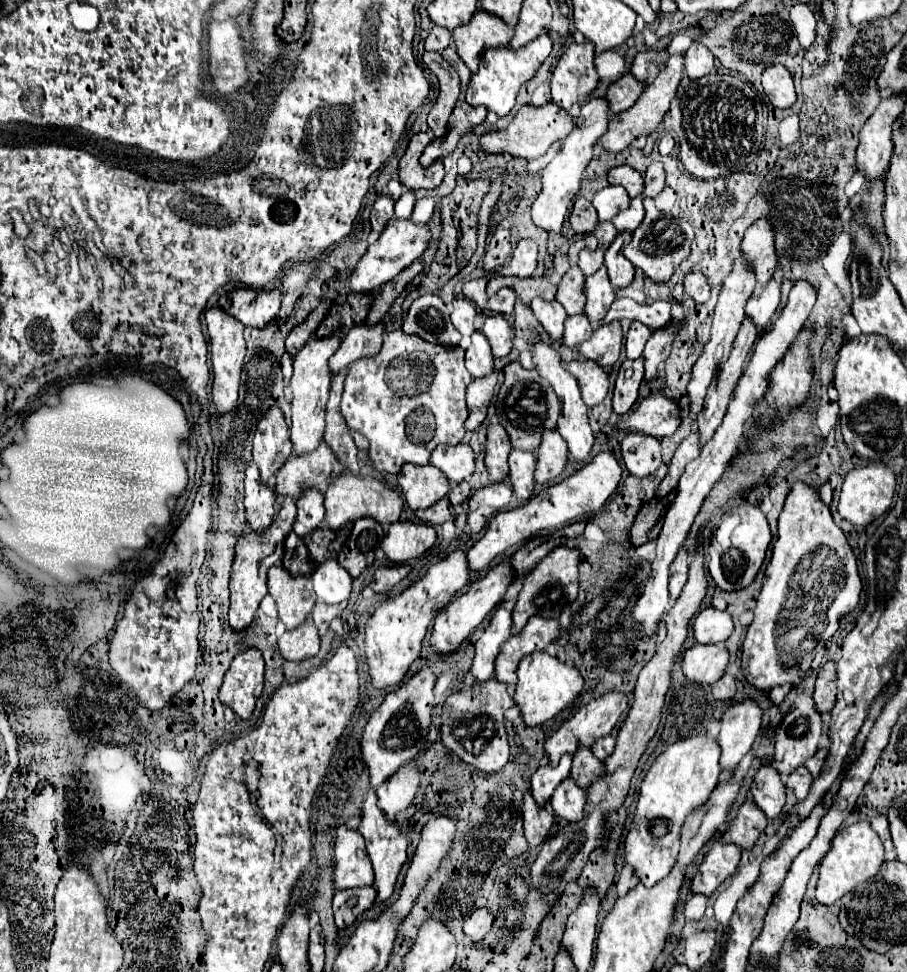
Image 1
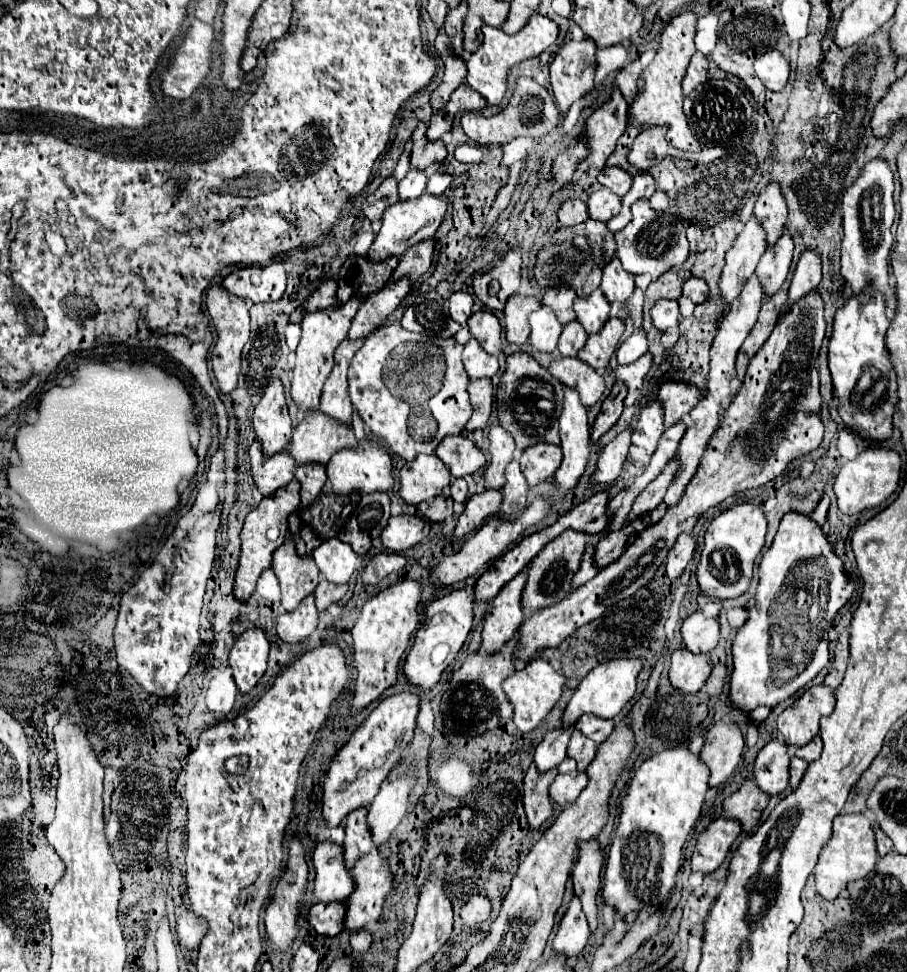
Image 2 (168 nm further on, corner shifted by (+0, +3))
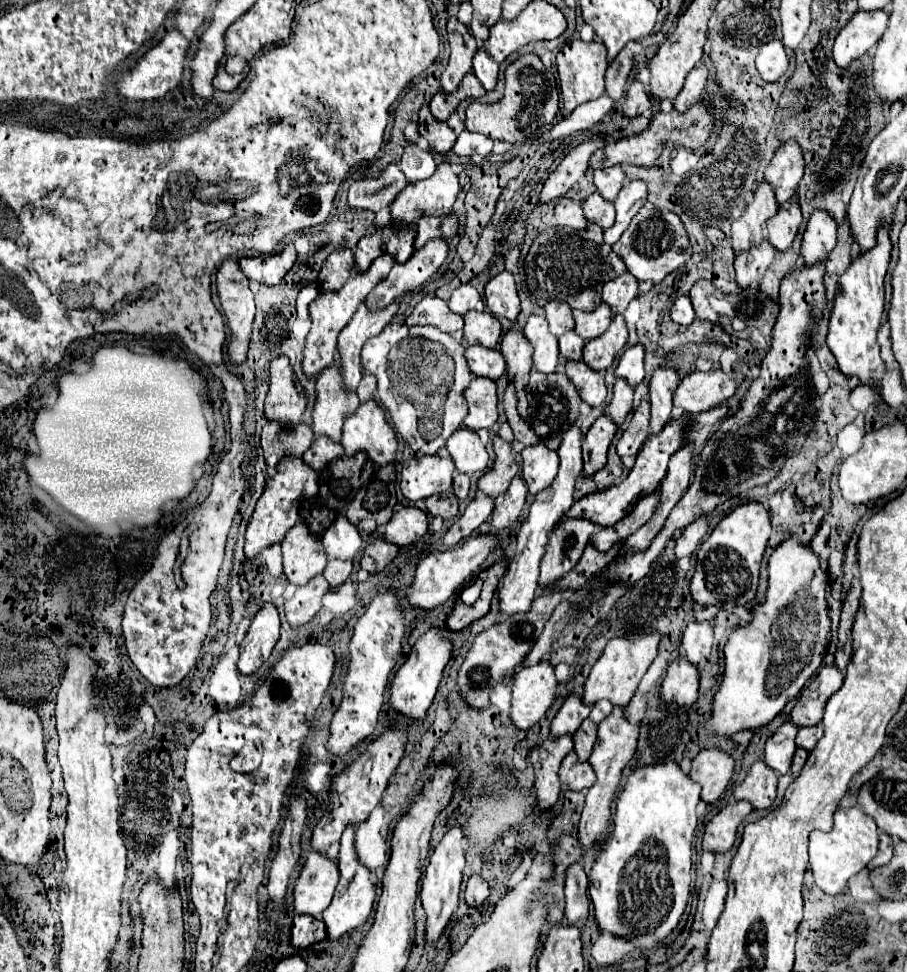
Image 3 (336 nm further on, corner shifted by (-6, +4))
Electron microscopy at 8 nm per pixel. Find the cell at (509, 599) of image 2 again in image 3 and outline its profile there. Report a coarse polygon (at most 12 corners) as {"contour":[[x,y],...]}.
{"contour":[[577,424],[557,450],[559,474],[539,492],[499,588],[501,616],[531,610],[551,530],[583,474]]}

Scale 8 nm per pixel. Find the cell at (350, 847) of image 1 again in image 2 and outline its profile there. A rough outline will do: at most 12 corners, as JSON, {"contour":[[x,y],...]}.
{"contour":[[341,845],[313,851],[315,903],[345,901],[355,883]]}

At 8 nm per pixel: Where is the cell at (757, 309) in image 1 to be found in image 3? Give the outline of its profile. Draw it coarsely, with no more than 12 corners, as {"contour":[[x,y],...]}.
{"contour":[[797,198],[779,206],[767,222],[767,240],[787,252],[801,226]]}

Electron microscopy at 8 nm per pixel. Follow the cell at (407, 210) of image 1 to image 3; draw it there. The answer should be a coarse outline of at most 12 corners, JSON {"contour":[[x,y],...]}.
{"contour":[[407,144],[399,168],[409,182],[435,174],[431,152]]}

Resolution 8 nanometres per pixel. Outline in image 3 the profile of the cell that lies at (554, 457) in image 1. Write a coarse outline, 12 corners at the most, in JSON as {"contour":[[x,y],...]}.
{"contour":[[545,444],[523,448],[523,478],[535,496],[555,480],[559,456]]}

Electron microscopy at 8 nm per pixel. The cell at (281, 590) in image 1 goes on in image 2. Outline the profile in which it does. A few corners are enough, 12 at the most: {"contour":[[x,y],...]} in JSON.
{"contour":[[293,535],[273,553],[281,605],[293,611],[319,583]]}

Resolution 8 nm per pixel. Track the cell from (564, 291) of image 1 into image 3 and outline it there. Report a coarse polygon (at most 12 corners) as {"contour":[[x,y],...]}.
{"contour":[[567,302],[545,304],[551,334],[561,336],[575,328]]}

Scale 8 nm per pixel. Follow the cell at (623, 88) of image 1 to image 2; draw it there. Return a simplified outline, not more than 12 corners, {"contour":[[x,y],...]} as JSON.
{"contour":[[619,89],[589,115],[589,159],[571,185],[589,169],[601,171],[625,133],[627,103]]}

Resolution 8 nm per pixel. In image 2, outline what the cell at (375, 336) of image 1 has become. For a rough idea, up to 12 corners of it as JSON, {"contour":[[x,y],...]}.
{"contour":[[411,279],[385,283],[371,293],[349,329],[367,337],[401,303]]}

